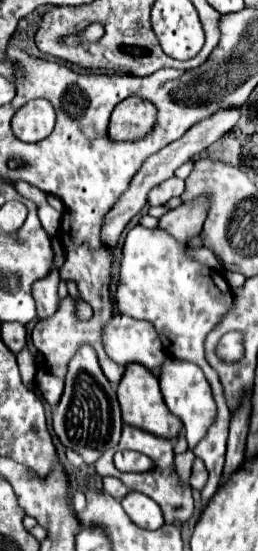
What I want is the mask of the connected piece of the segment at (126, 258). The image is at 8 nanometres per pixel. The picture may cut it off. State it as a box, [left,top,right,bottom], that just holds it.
[116,225,232,507]

